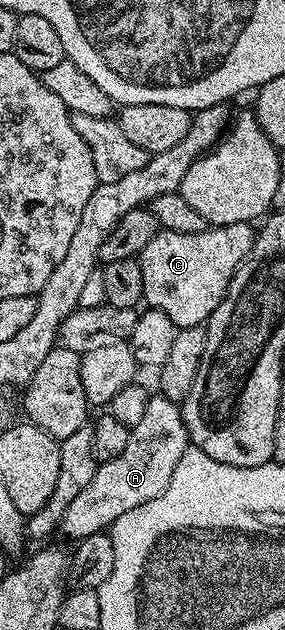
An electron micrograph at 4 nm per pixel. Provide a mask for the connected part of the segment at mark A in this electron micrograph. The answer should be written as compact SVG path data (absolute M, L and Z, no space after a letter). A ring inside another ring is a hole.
M152 394L141 421L131 428L129 445L125 445L121 457L99 463L93 473L93 481L89 481L69 509L65 509L62 534L67 534L72 541L78 541L106 532L117 517L129 513L129 509L137 509L137 505L145 505L145 501L153 501L153 497L165 493L165 485L169 485L169 477L173 477L177 461L181 461L188 449L182 406L169 401L164 395Z

